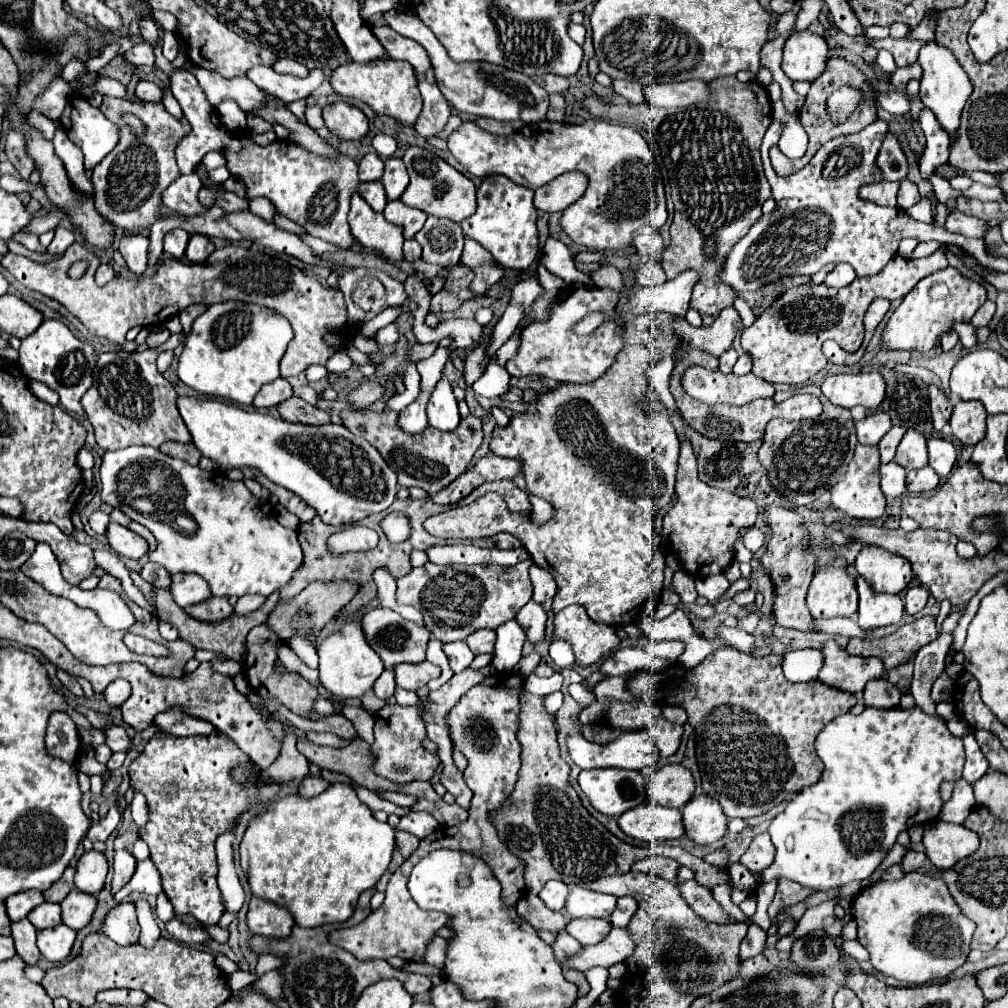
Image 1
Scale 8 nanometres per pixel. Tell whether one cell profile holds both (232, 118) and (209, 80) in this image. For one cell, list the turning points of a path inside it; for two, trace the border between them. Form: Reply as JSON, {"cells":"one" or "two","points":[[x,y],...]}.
{"cells":"two","points":[[216,108],[219,107],[219,105],[223,101],[233,100],[247,114]]}

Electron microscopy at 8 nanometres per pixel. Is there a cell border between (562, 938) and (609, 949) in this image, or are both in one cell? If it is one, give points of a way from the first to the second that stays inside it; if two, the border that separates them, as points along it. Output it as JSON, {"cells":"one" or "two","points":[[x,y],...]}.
{"cells":"two","points":[[565,967],[565,963],[571,957],[577,956],[579,953],[581,953],[584,946]]}

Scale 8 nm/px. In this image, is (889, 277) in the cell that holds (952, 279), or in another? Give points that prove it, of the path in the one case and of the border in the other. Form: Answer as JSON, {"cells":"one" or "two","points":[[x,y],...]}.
{"cells":"two","points":[[902,298],[927,275],[932,275],[937,271],[950,267]]}

